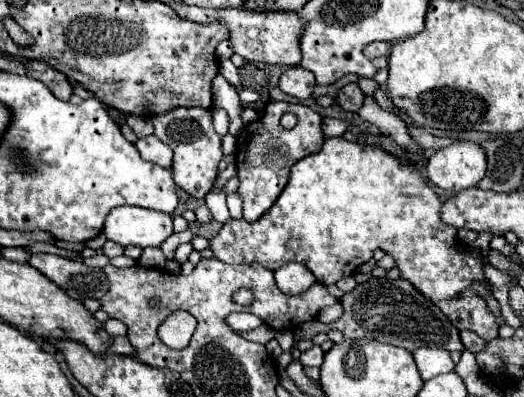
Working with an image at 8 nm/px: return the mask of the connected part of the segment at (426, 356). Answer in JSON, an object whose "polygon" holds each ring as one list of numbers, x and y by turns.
{"polygon":[[416,349,414,353,414,361,418,365,418,371,420,371,420,377,424,381,436,377,436,375,442,375,442,373,448,373,454,369,454,363,450,359,450,353,446,349]]}

